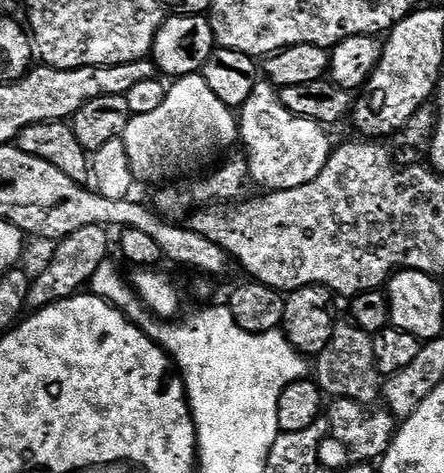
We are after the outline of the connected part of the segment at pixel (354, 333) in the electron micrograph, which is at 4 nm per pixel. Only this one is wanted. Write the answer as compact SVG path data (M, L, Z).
M351 321L337 322L326 349L315 356L314 382L325 396L332 399L356 399L365 405L375 404L382 395L382 376L378 365L374 365L372 335Z

